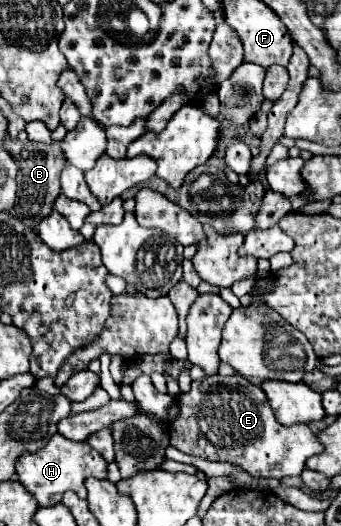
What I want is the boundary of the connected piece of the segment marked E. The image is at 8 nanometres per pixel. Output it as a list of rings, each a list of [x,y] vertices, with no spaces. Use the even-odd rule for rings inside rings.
[[[216,374],[214,378],[204,378],[204,382],[192,382],[190,392],[180,394],[178,406],[180,406],[180,418],[168,426],[170,442],[174,448],[178,448],[180,452],[204,458],[204,460],[236,464],[254,478],[280,480],[286,476],[300,476],[306,460],[324,450],[316,434],[306,424],[294,424],[290,428],[282,426],[274,418],[274,412],[270,410],[270,404],[266,402],[266,394],[262,392],[262,388],[252,384],[246,378],[240,378],[238,374],[232,374],[232,376]]]

